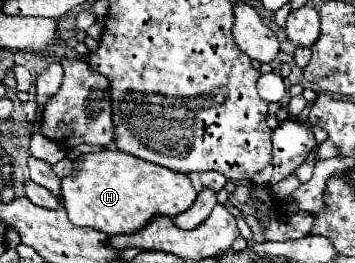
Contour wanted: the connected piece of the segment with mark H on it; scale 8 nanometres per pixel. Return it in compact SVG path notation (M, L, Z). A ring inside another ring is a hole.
M103 149L99 153L83 153L73 161L73 171L61 181L61 201L71 219L79 227L93 227L107 235L135 233L155 215L175 217L189 209L197 197L191 179L185 173L131 157L121 149Z

